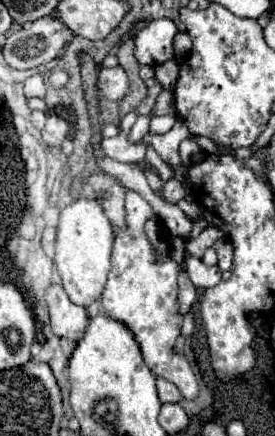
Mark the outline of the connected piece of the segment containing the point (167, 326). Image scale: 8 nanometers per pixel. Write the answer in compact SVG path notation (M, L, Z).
M136 192L126 194L128 226L115 235L112 270L108 274L108 282L102 292L102 306L110 318L130 328L134 340L140 346L146 366L156 376L162 376L172 384L176 384L184 398L194 400L199 393L198 381L192 374L188 360L172 352L172 346L180 336L180 314L178 314L178 300L176 300L178 294L176 278L180 266L172 258L166 258L164 262L156 262L156 252L142 230L144 222L152 216L154 216L152 206L140 194Z

